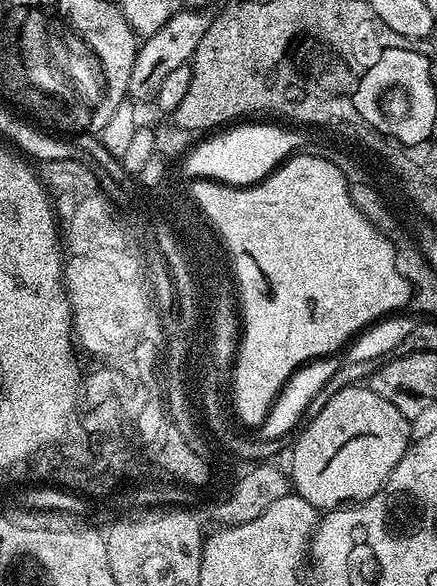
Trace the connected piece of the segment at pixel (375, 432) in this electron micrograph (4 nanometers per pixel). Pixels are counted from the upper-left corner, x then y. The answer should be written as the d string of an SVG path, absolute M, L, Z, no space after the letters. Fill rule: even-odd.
M363 384L338 391L338 395L299 430L300 438L292 445L291 488L318 511L361 505L382 488L408 450L408 425L409 418L404 417L394 403L386 403L382 395L374 395L374 391Z

